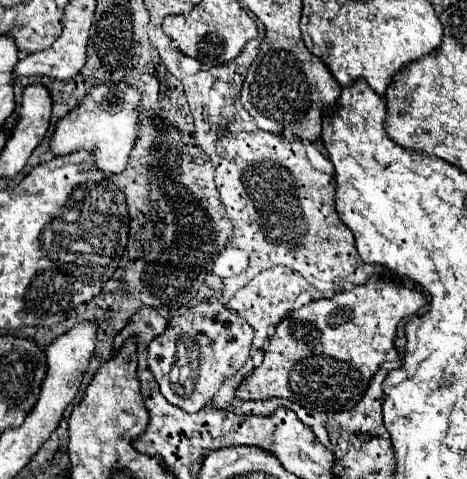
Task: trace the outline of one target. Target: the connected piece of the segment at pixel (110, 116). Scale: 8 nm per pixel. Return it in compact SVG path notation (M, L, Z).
M125 81L95 85L71 113L57 121L51 139L53 155L69 155L79 149L93 151L95 163L103 173L121 173L135 141L139 139L139 103L141 93L135 85Z

